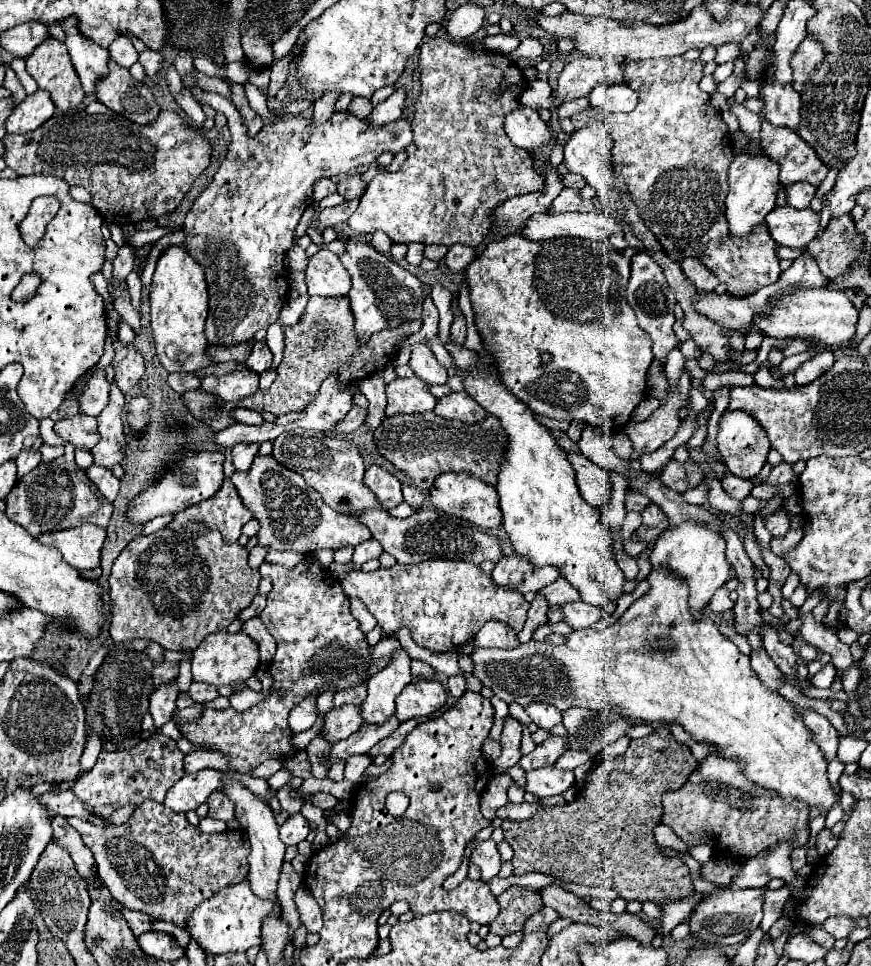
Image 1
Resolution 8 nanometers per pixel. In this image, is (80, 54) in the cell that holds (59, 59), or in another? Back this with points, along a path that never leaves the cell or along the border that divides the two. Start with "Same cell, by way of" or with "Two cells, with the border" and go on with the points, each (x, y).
Two cells, with the border (64, 42), (67, 45), (69, 56), (71, 56), (73, 66), (75, 67), (76, 73), (79, 75), (81, 86), (83, 87), (84, 93), (86, 95)

